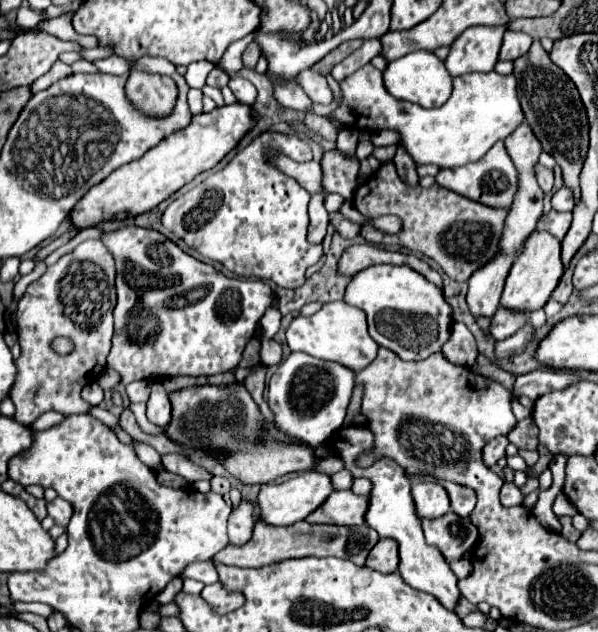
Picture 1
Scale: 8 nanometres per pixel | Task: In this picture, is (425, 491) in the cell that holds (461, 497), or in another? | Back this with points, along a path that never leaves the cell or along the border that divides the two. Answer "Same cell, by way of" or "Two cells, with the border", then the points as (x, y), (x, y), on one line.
Two cells, with the border (437, 481), (439, 484), (442, 484), (447, 489), (447, 494), (449, 495), (450, 500), (450, 511)

